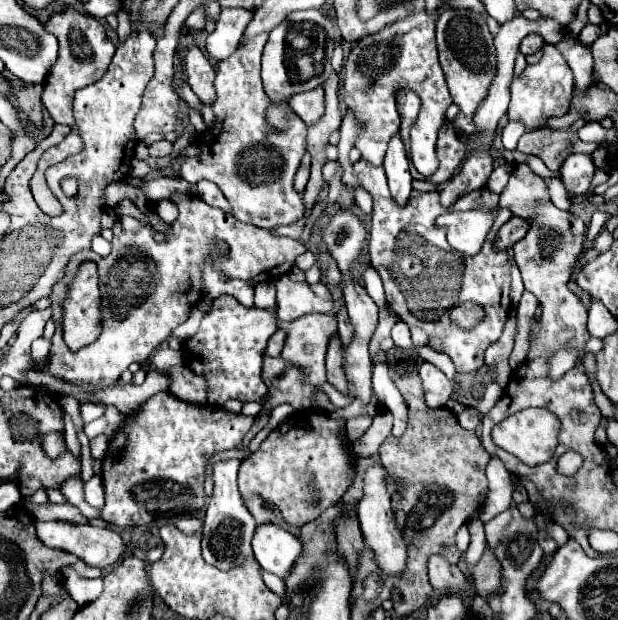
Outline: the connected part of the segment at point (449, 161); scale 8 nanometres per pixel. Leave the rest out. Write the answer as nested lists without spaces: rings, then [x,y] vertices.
[[[456,136],[456,154],[440,154],[440,168],[438,168],[438,172],[436,172],[434,176],[424,178],[422,174],[418,174],[418,171],[413,165],[410,166],[410,173],[414,178],[418,178],[418,180],[430,180],[430,182],[434,182],[434,184],[442,184],[442,182],[446,182],[448,178],[452,178],[452,174],[454,174],[454,172],[460,168],[460,164],[464,162],[466,154],[468,154],[466,144],[464,144],[462,140],[458,140],[458,136]]]

